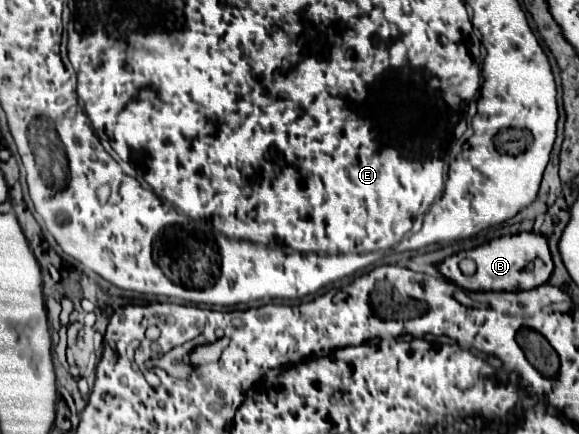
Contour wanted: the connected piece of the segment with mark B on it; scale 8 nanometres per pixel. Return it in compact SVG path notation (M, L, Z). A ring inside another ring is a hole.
M520 232L520 234L512 234L512 236L500 236L496 240L490 240L488 244L476 246L472 250L466 252L458 252L450 258L446 258L438 270L444 274L444 278L454 280L454 284L466 288L466 290L474 290L474 292L486 292L486 290L532 290L534 286L540 286L544 282L550 280L554 262L552 262L552 254L548 248L548 240L542 234L536 232ZM464 258L472 258L478 266L474 276L466 276L460 272L458 264Z

